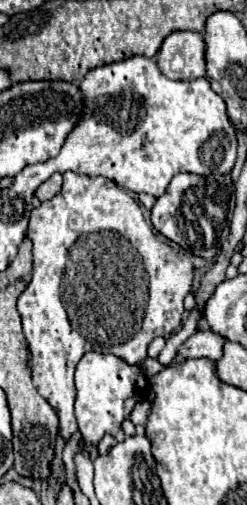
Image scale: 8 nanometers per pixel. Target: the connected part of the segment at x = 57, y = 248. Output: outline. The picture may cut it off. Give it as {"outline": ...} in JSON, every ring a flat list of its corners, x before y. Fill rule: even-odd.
{"outline":[[72,171,64,173,62,191,56,197,52,197,50,201,44,201,38,209,32,211,26,237,34,245,34,249,32,249,34,251,34,275,32,275,32,281,28,283,28,287,24,289,24,293,18,297,18,313,22,317,22,329,24,329,24,337,28,341,28,349,30,349,32,381,34,381,38,393,58,413,58,417,60,417,60,435,64,439,68,439,78,429,76,417,74,417,74,369,76,369,76,363,88,351,100,351,104,355,112,353,112,355,116,355,116,357,120,357,120,359,124,359,126,363,132,363,132,365,142,363,148,357,146,349,152,343,152,339,156,339,156,337,170,337,172,331,176,331,180,327,182,313,184,313,184,297,188,295,188,291,192,291,194,267,192,267,190,255,182,247,170,247,168,243,164,243,164,241,160,241,156,237,156,233,152,231,152,227,146,223,140,205,122,187,118,187,116,183,112,183,112,181,104,179,104,177,84,177,84,175,72,173]]}

